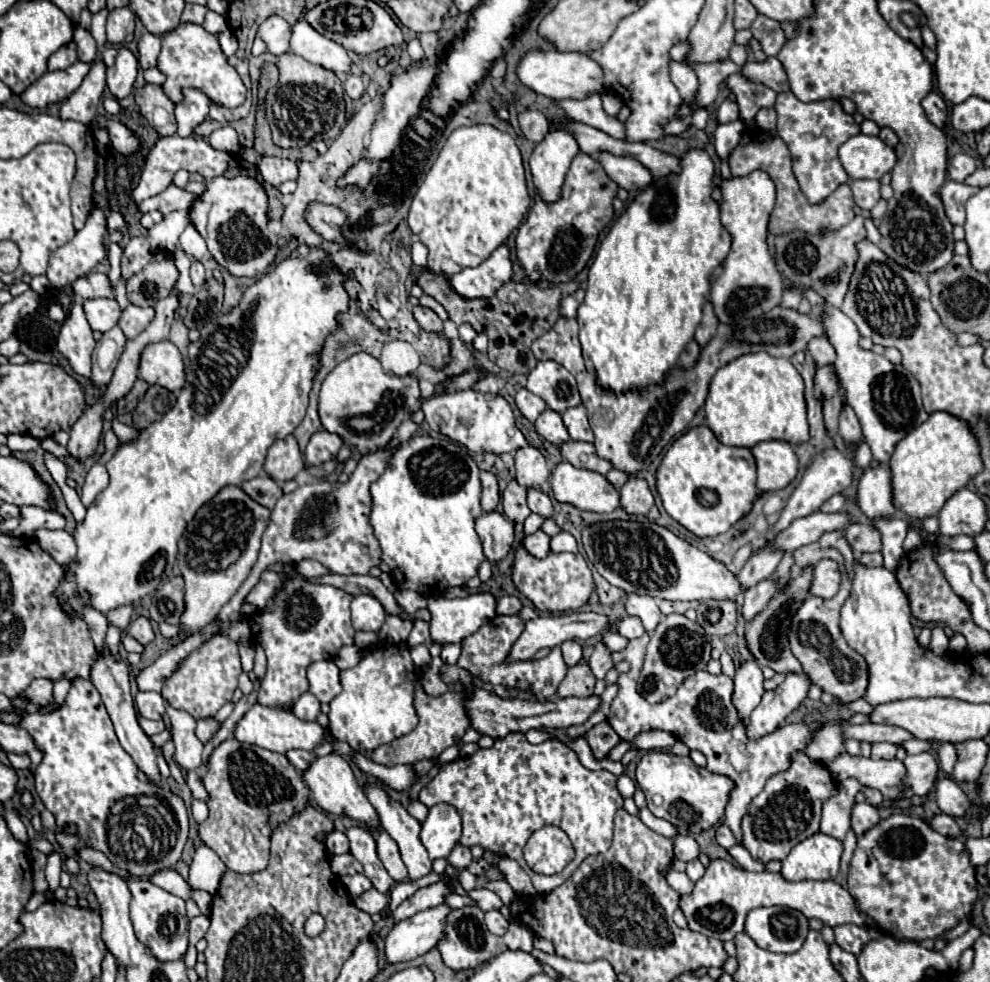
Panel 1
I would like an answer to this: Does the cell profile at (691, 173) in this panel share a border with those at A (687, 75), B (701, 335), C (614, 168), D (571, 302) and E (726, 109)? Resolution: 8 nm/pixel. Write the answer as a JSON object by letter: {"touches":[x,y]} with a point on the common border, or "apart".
{"A":"apart","B":{"touches":[700,319]},"C":{"touches":[647,185]},"D":{"touches":[581,303]},"E":"apart"}

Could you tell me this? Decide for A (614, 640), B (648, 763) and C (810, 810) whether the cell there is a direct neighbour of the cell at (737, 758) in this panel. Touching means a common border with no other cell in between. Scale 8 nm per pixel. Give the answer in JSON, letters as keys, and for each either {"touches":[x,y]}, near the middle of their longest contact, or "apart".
{"A":{"touches":[621,649]},"B":{"touches":[730,792]},"C":{"touches":[761,790]}}

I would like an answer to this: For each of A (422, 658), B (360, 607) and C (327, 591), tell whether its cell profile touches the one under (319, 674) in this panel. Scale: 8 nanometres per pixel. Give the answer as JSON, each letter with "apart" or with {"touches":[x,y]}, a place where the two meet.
{"A":"apart","B":"apart","C":{"touches":[309,665]}}

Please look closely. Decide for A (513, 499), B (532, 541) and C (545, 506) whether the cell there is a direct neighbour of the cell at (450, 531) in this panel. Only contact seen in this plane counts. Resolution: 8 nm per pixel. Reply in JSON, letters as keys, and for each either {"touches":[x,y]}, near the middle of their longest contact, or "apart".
{"A":"apart","B":"apart","C":"apart"}

